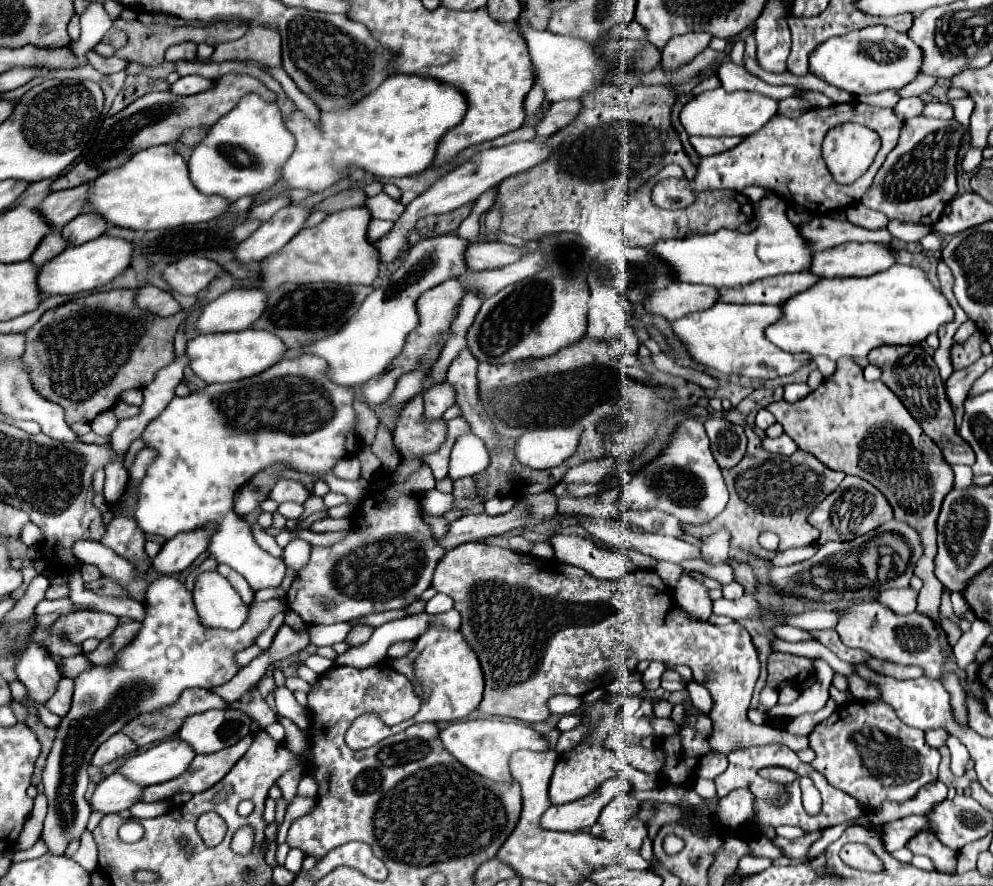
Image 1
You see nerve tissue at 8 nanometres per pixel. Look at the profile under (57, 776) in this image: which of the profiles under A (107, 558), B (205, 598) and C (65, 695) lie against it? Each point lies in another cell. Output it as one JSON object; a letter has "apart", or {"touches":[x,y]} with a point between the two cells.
{"A":{"touches":[145,593]},"B":{"touches":[216,626]},"C":{"touches":[72,699]}}

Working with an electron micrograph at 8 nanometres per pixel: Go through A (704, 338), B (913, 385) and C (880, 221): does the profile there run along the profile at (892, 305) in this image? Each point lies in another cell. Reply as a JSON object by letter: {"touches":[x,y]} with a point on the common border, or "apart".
{"A":{"touches":[775,344]},"B":{"touches":[873,348]},"C":"apart"}

